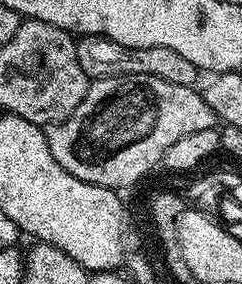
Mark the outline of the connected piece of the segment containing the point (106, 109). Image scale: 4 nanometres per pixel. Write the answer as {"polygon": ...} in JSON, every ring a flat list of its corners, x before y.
{"polygon":[[103,75,102,78,91,82,90,87,84,93,84,101,80,101,80,105,76,105,76,109,72,109,70,116,60,123,47,126,45,132,48,149,52,149,52,157,56,157,56,161,60,161,60,165,64,165,64,169,68,169,68,173,72,173,72,177,80,177,80,181,88,181,92,185,123,189,122,187,130,187,133,183,140,182,154,166,157,168,162,162,168,145,180,141,180,137,188,137,188,133,200,133,200,129,214,127,215,123,212,109,208,109,208,103,204,101,201,90,184,85,172,85,168,81,160,81,160,77,148,77,147,75]]}

